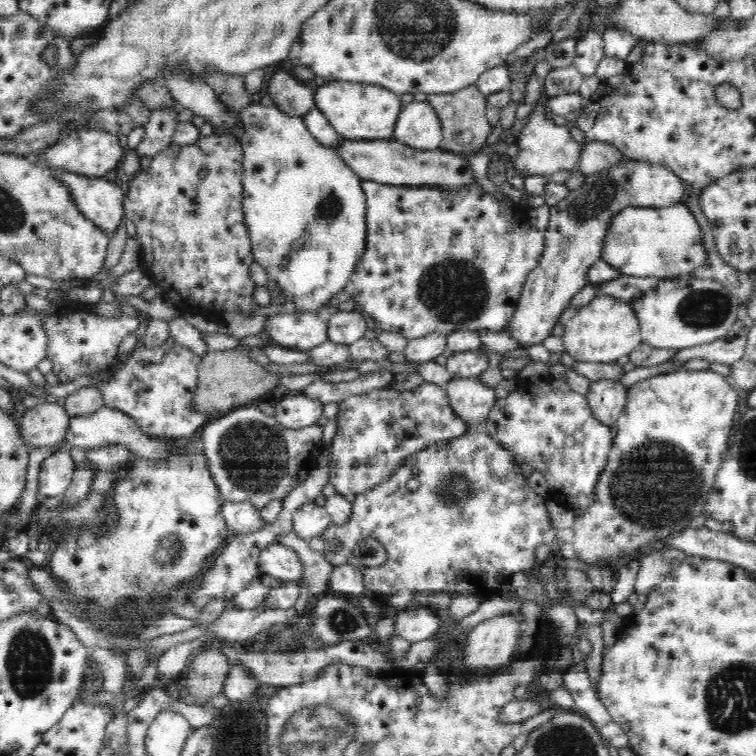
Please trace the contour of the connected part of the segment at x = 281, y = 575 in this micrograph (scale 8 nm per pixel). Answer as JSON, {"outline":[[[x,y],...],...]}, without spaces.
{"outline":[[[280,543],[264,548],[260,553],[259,571],[264,579],[274,584],[299,584],[304,578],[304,565],[300,556],[292,548]]]}

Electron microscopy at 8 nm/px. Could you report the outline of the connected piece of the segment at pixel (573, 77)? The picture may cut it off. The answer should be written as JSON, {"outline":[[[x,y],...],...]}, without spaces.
{"outline":[[[576,66],[568,68],[552,68],[541,80],[543,97],[554,98],[560,94],[579,93],[580,86],[585,78],[577,71]]]}

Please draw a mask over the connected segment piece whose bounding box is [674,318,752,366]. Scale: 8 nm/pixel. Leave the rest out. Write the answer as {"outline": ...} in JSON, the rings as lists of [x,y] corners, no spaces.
{"outline":[[[750,318],[737,319],[726,336],[716,338],[716,340],[706,344],[681,348],[676,351],[674,358],[682,364],[687,360],[692,360],[692,358],[703,358],[709,363],[720,362],[731,366],[739,363],[745,355],[751,323]]]}

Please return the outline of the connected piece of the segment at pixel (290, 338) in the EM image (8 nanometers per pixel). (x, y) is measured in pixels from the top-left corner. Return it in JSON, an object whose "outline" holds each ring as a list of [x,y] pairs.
{"outline":[[[285,309],[266,319],[266,330],[276,344],[286,348],[311,350],[328,341],[328,323],[316,315],[302,315]]]}

